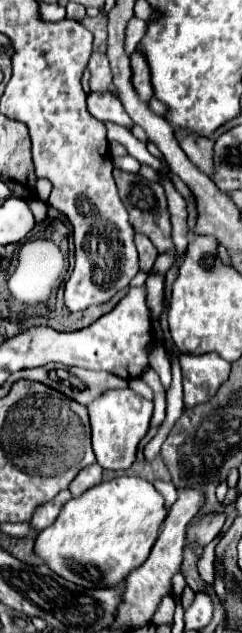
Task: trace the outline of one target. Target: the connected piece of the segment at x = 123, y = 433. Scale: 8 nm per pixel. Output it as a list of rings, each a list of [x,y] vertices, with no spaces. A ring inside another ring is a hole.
[[[130,387],[126,389],[106,389],[92,403],[88,403],[88,415],[92,425],[92,447],[96,453],[96,461],[104,469],[128,469],[136,457],[136,445],[146,435],[150,417],[152,417],[152,401],[140,399]]]

